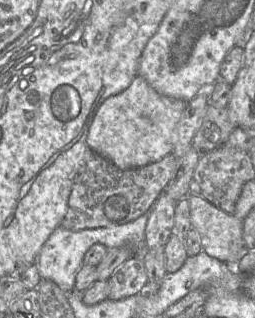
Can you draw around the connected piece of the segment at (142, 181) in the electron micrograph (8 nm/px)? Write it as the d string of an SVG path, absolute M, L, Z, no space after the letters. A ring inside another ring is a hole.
M87 150L87 158L80 165L73 180L67 201L67 209L59 227L71 231L112 227L131 222L143 214L150 212L152 206L171 180L177 157L169 154L161 160L133 169L120 169L103 156Z

